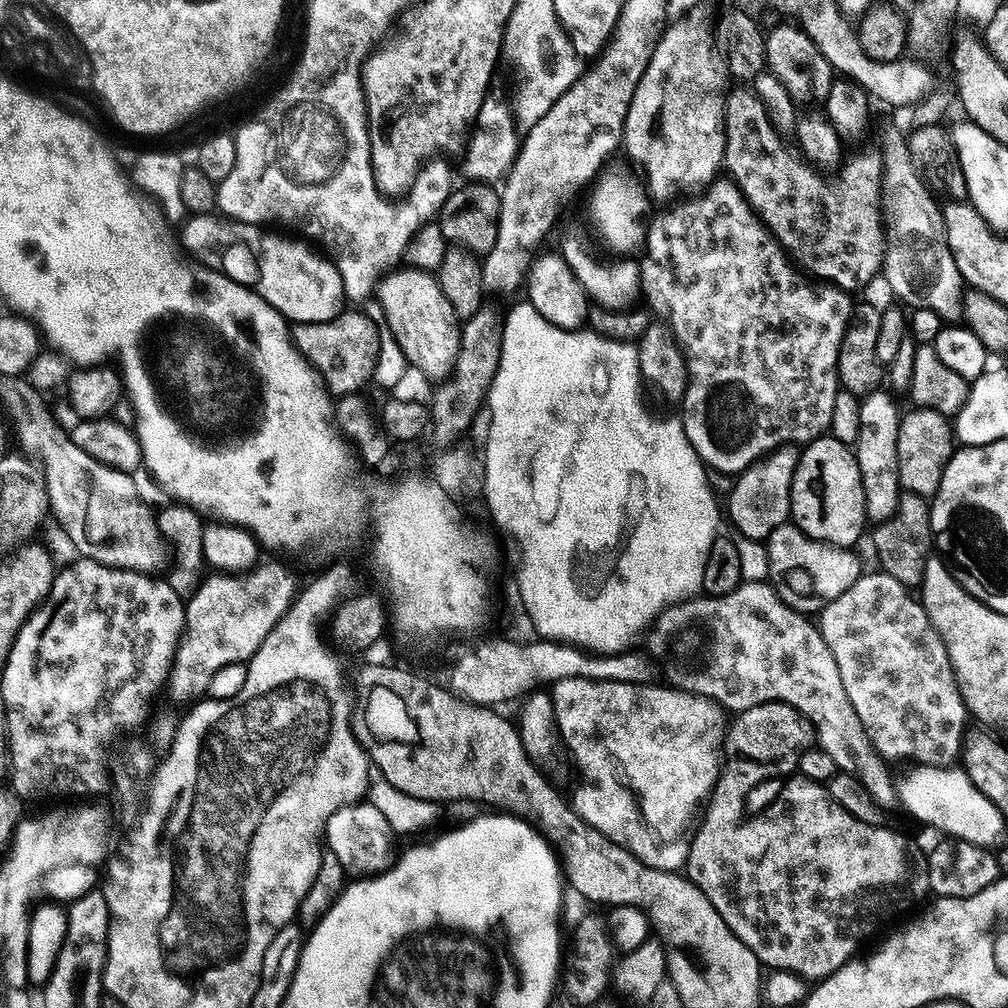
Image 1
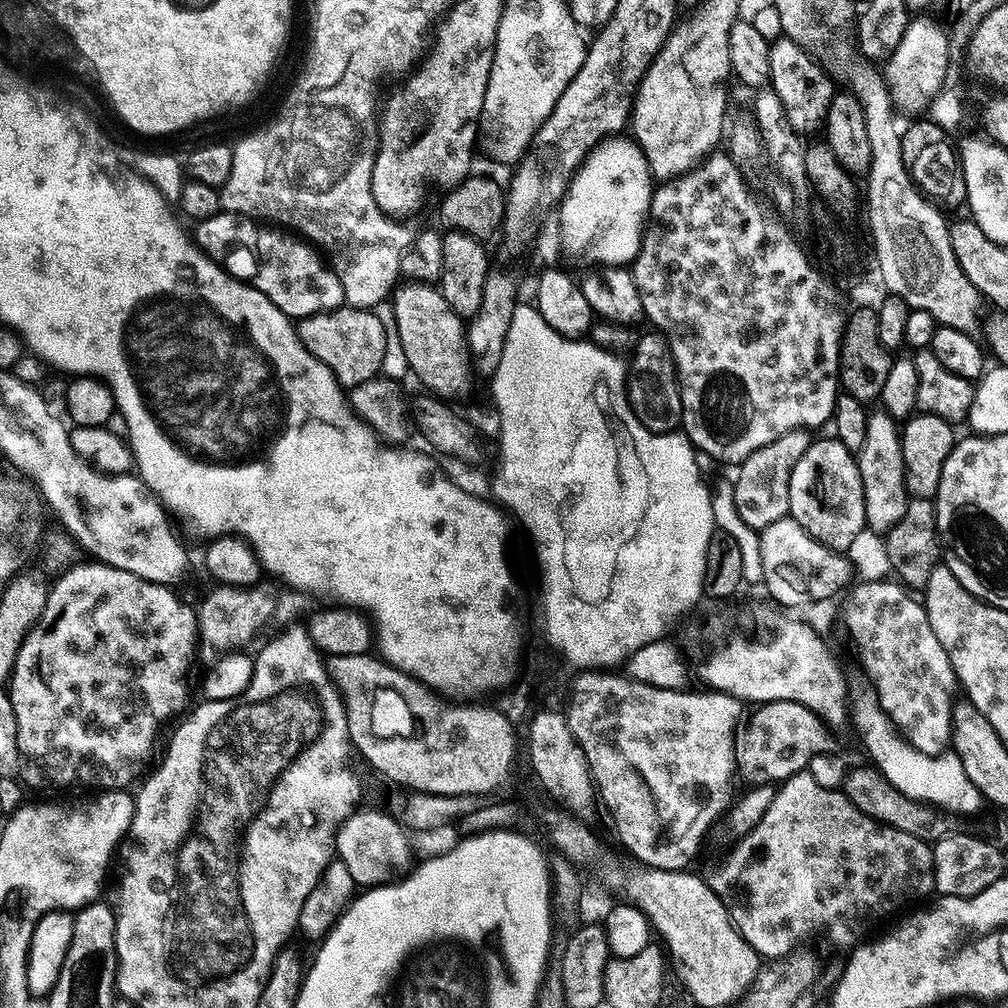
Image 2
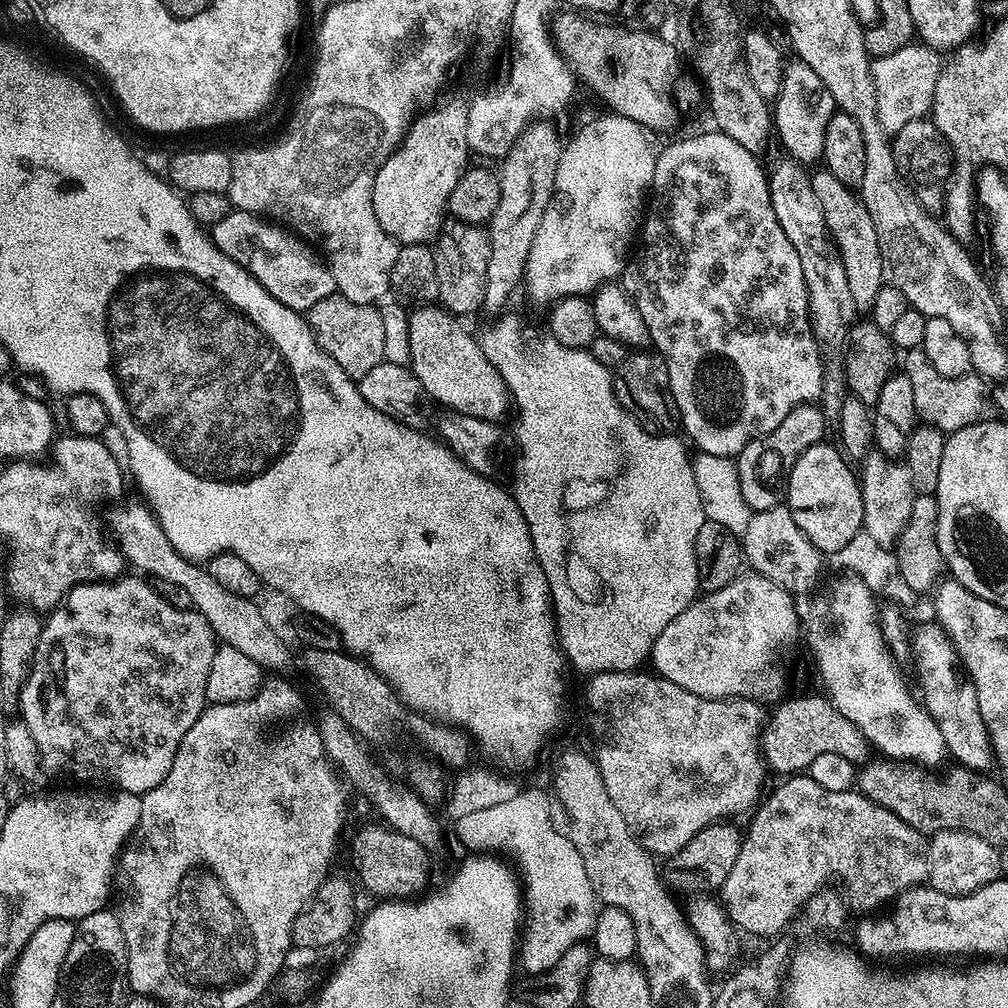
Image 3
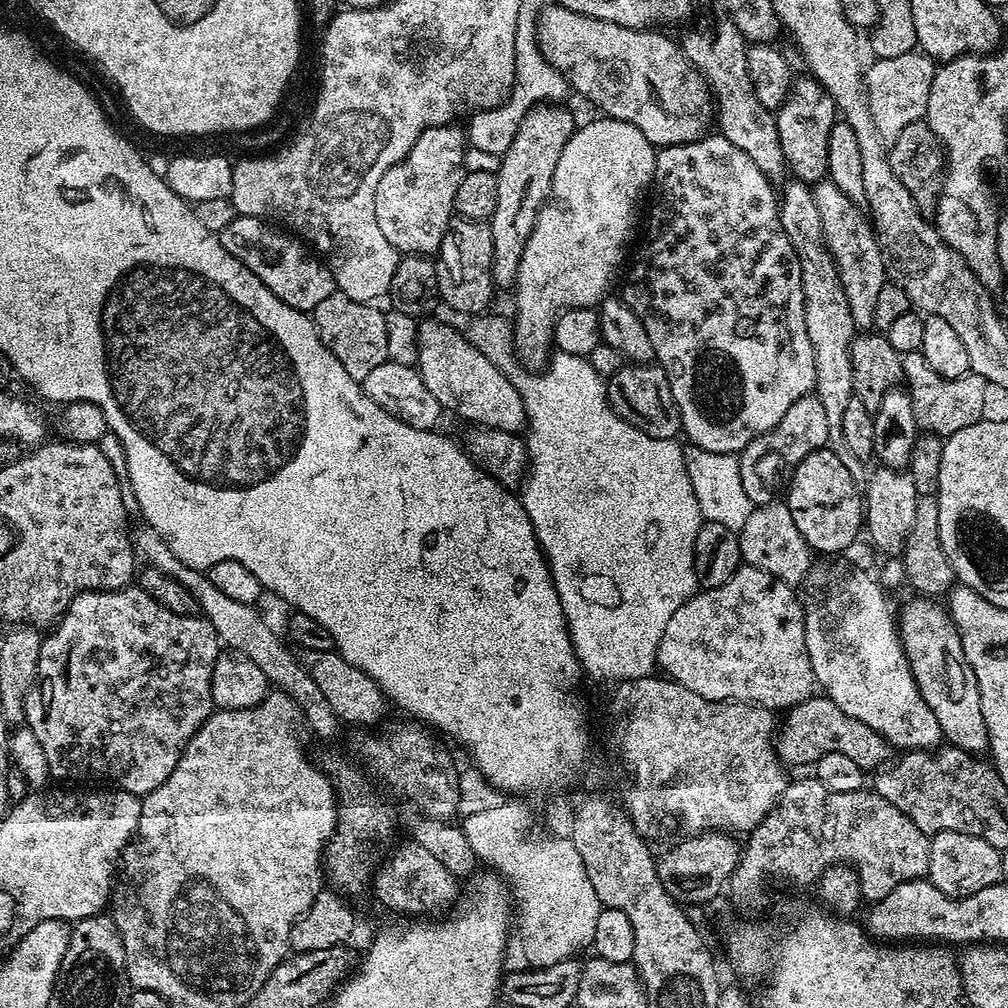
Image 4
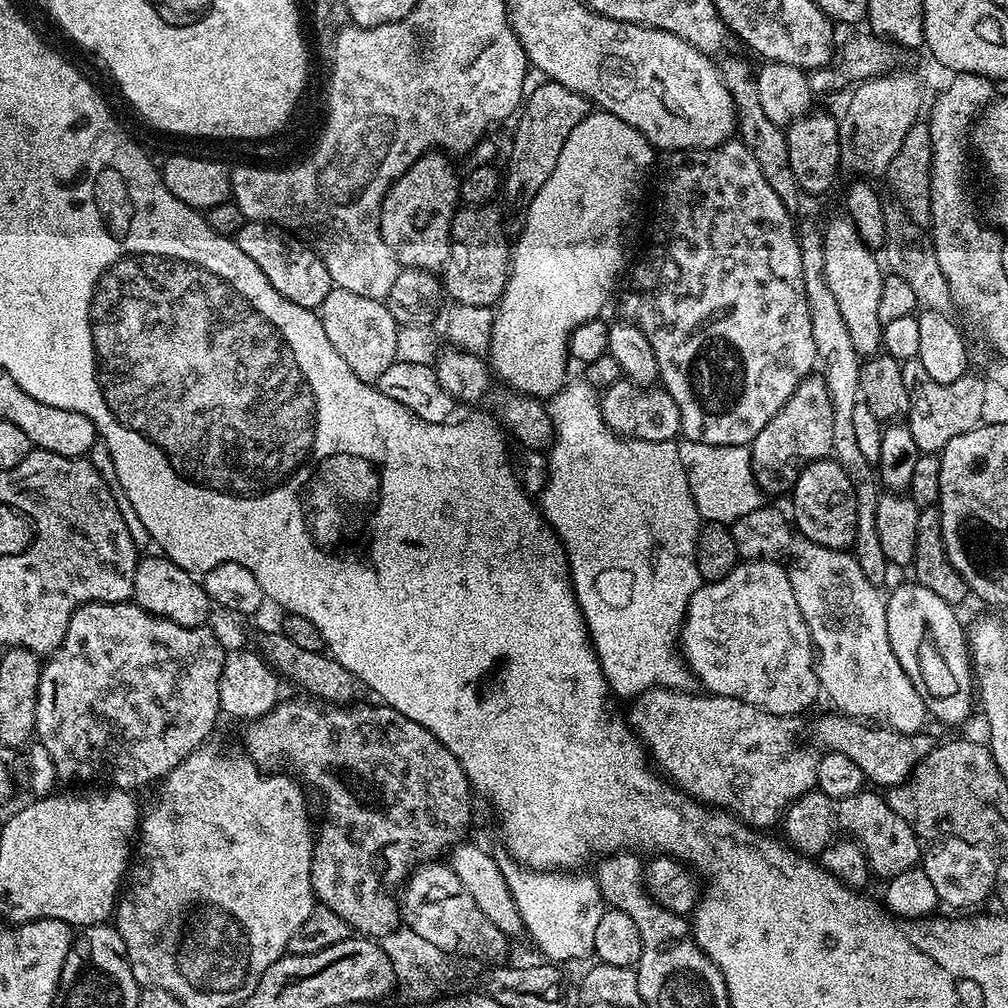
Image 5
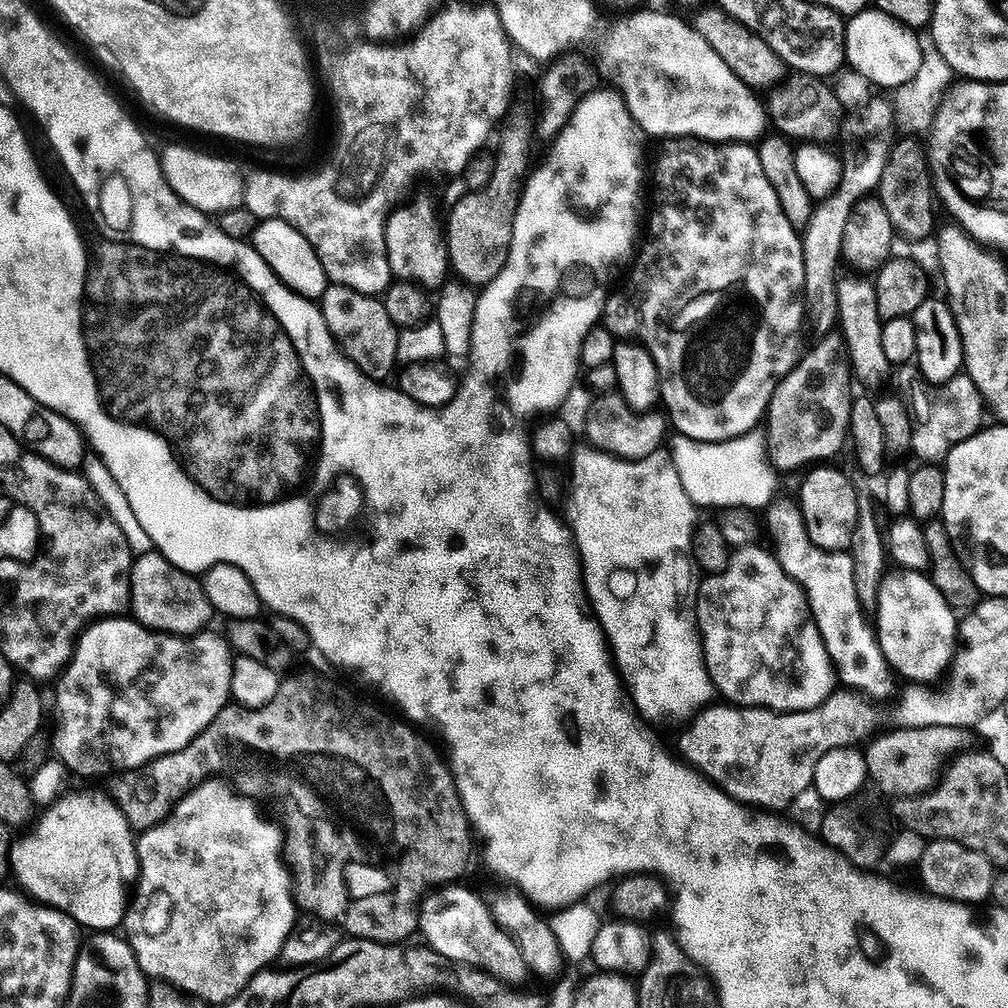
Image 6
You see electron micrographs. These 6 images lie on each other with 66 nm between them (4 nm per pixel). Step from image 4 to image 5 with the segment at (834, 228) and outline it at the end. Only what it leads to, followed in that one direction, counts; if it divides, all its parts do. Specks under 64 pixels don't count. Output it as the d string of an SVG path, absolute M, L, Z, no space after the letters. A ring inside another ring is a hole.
M836 216L828 225L823 225L824 277L838 302L838 311L846 321L846 330L854 350L861 358L869 358L881 351L884 339L884 325L878 318L878 302L882 295L882 282L886 272L860 237L856 224L848 216Z

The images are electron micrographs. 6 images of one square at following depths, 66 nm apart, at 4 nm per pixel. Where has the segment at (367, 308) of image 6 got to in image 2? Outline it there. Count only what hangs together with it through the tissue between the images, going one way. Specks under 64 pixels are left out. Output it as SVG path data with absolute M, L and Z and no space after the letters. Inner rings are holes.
M341 306L332 312L315 312L296 324L301 342L328 367L341 388L350 390L370 378L381 375L382 354L386 354L386 330L378 322L375 311L367 308Z

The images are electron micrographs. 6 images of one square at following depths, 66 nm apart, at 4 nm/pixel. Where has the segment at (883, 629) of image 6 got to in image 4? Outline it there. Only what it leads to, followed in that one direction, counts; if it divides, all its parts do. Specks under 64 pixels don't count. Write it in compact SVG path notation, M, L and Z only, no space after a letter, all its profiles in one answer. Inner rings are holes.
M912 598L898 612L898 631L904 646L904 656L912 668L918 690L926 705L934 712L941 726L943 739L951 747L964 752L984 754L989 751L988 731L982 718L982 702L978 694L978 682L966 654L962 650L960 635L952 624L952 618L939 603L928 598Z

